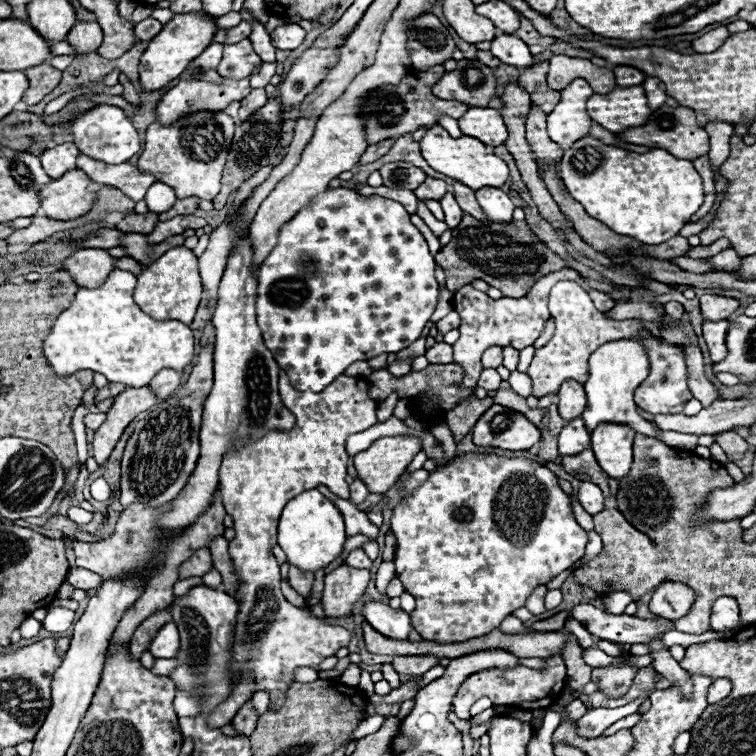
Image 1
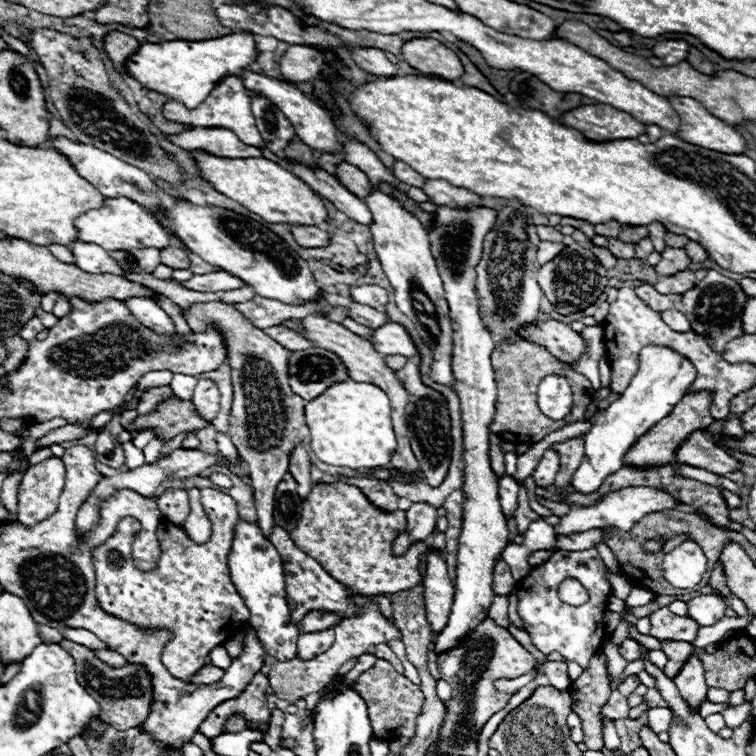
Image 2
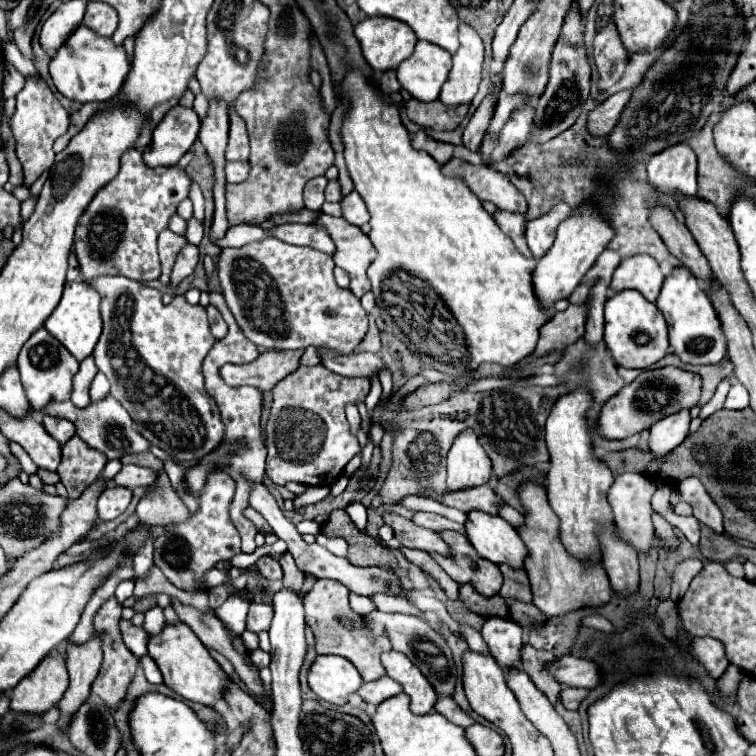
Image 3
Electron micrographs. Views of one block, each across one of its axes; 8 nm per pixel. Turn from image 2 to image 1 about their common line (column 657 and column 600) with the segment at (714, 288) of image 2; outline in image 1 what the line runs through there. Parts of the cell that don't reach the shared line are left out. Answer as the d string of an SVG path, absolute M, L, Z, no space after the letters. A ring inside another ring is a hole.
M564 268L558 272L550 272L546 276L542 276L532 290L524 296L524 298L490 298L484 292L468 286L462 286L456 294L454 294L454 310L460 312L462 324L460 324L460 338L452 344L454 346L454 364L462 368L462 382L460 388L476 388L478 378L483 370L480 365L480 356L484 352L484 348L490 348L492 344L500 344L500 346L512 346L516 350L522 350L526 346L532 346L534 340L540 336L544 322L548 320L548 294L557 282L562 280L576 280L584 286L584 290L590 294L590 298L594 300L596 308L602 312L608 312L616 302L612 298L608 298L604 292L594 290L584 278L582 274L578 274L572 268Z

